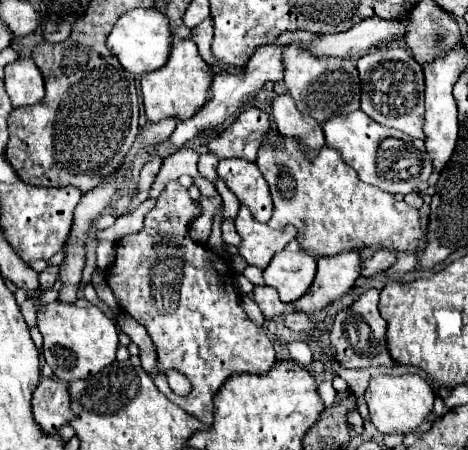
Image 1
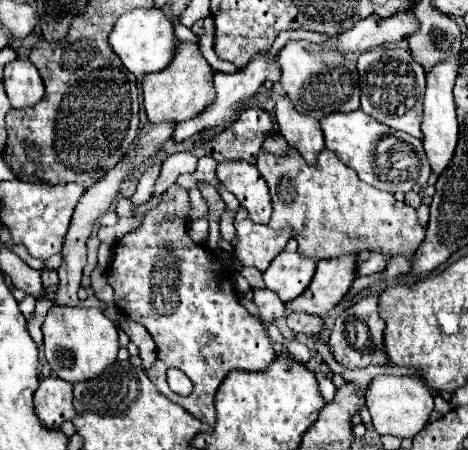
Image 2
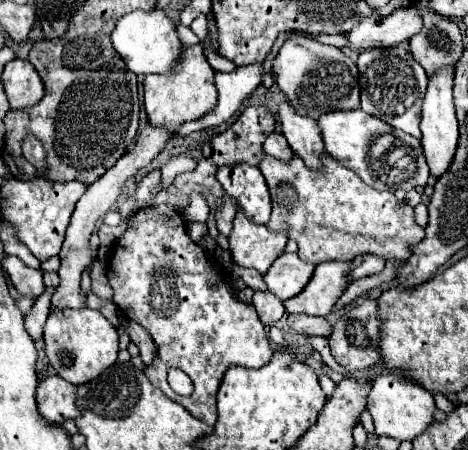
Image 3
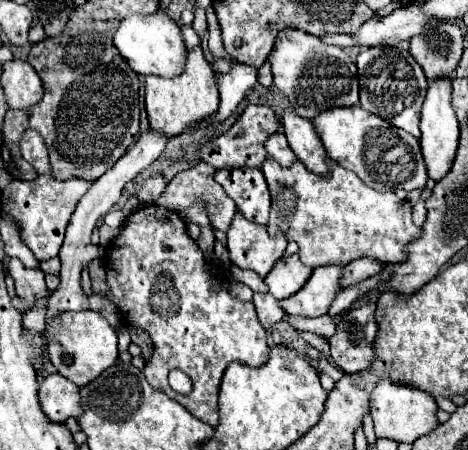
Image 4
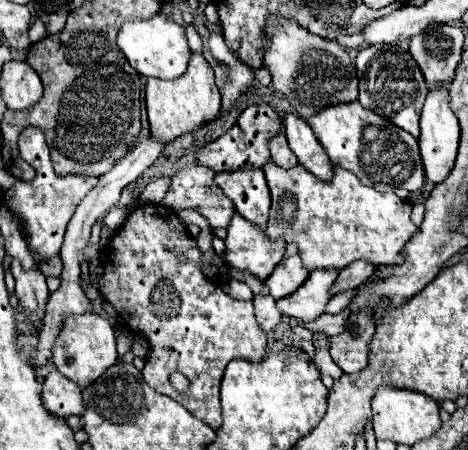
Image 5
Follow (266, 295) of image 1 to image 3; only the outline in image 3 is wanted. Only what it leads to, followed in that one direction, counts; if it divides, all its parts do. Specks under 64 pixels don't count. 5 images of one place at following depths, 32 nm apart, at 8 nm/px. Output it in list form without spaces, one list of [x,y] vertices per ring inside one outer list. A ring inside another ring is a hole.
[[[254,292],[252,304],[254,304],[256,312],[258,312],[260,322],[262,322],[266,328],[272,326],[274,322],[278,322],[278,320],[286,314],[282,302],[280,302],[272,292]]]

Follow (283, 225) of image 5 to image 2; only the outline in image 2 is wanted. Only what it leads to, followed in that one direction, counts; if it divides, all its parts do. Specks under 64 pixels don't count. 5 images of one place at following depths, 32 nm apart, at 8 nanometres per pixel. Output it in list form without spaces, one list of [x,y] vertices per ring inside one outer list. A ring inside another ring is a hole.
[[[290,148],[288,156],[272,156],[268,152],[262,152],[256,166],[260,174],[264,176],[264,180],[268,182],[272,206],[274,206],[268,226],[274,230],[290,226],[292,236],[298,242],[298,252],[302,256],[312,258],[314,262],[340,258],[340,256],[354,256],[364,250],[380,252],[386,256],[408,256],[410,258],[426,236],[426,230],[418,224],[416,210],[408,204],[400,204],[392,192],[382,192],[374,186],[364,184],[352,168],[344,166],[336,158],[338,158],[336,154],[332,154],[330,150],[324,150],[318,156],[318,166],[308,166],[294,148]]]

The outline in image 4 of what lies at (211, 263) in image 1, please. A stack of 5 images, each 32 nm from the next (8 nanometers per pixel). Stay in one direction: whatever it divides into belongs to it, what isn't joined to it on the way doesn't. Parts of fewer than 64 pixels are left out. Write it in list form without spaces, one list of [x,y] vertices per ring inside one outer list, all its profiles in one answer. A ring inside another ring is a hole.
[[[150,204],[146,208],[140,206],[126,218],[122,232],[112,240],[108,252],[102,256],[108,284],[106,296],[120,310],[126,324],[142,328],[152,338],[154,350],[146,368],[142,370],[148,384],[180,402],[192,416],[216,428],[220,422],[218,390],[226,366],[230,362],[242,362],[248,366],[264,364],[270,354],[268,336],[256,318],[252,302],[240,302],[228,294],[224,282],[208,272],[202,250],[198,248],[196,240],[186,234],[186,224],[180,218],[168,218],[170,214],[172,212],[162,206]],[[170,370],[182,370],[192,380],[192,392],[188,396],[182,396],[170,388]]]

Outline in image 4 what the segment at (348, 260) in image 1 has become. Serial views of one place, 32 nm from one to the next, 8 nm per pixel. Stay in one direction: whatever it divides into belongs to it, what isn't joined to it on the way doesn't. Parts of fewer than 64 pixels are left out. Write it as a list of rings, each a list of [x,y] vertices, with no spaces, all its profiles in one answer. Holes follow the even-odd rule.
[[[342,266],[316,268],[308,278],[308,284],[304,284],[304,288],[296,292],[296,296],[280,300],[280,308],[284,308],[284,312],[290,316],[304,316],[304,318],[316,318],[326,314],[330,302],[340,292],[338,288],[340,272]]]

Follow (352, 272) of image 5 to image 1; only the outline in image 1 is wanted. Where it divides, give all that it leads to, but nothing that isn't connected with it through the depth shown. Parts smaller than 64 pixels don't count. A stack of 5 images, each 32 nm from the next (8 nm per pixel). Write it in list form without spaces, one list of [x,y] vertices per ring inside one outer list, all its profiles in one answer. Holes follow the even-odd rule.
[[[378,250],[372,258],[362,262],[362,276],[372,276],[374,272],[384,272],[390,264],[394,264],[396,252],[390,250]]]

